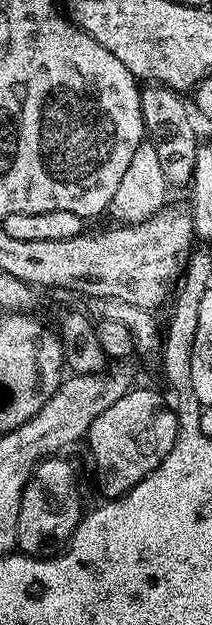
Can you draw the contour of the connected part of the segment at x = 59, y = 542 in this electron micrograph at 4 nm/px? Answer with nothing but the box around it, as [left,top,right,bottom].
[17,458,85,558]

